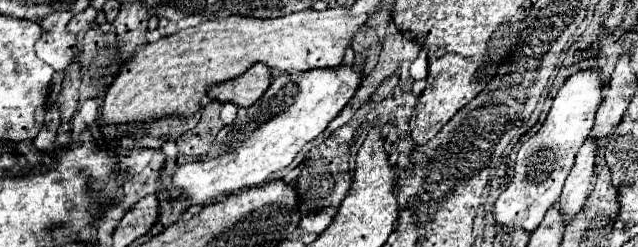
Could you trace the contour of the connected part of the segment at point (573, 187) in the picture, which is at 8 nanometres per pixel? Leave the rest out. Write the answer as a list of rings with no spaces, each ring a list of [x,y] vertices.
[[[586,141],[576,155],[576,163],[566,179],[560,201],[556,203],[556,209],[560,209],[566,223],[582,209],[584,201],[592,193],[596,151],[598,151],[598,145],[594,141]]]

